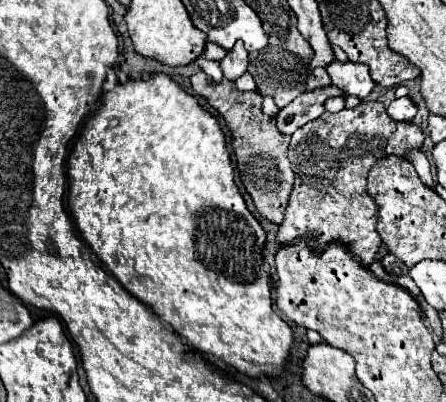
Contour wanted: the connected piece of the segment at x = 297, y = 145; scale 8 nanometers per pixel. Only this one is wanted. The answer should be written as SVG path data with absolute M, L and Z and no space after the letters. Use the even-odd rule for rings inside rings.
M362 101L354 109L322 113L322 117L294 131L288 157L294 169L294 189L286 205L284 221L278 229L278 243L286 245L300 237L310 237L318 247L340 241L362 261L370 265L382 239L376 231L378 205L366 191L370 167L386 157L404 157L408 149L422 147L424 133L416 123L394 121L382 101Z

